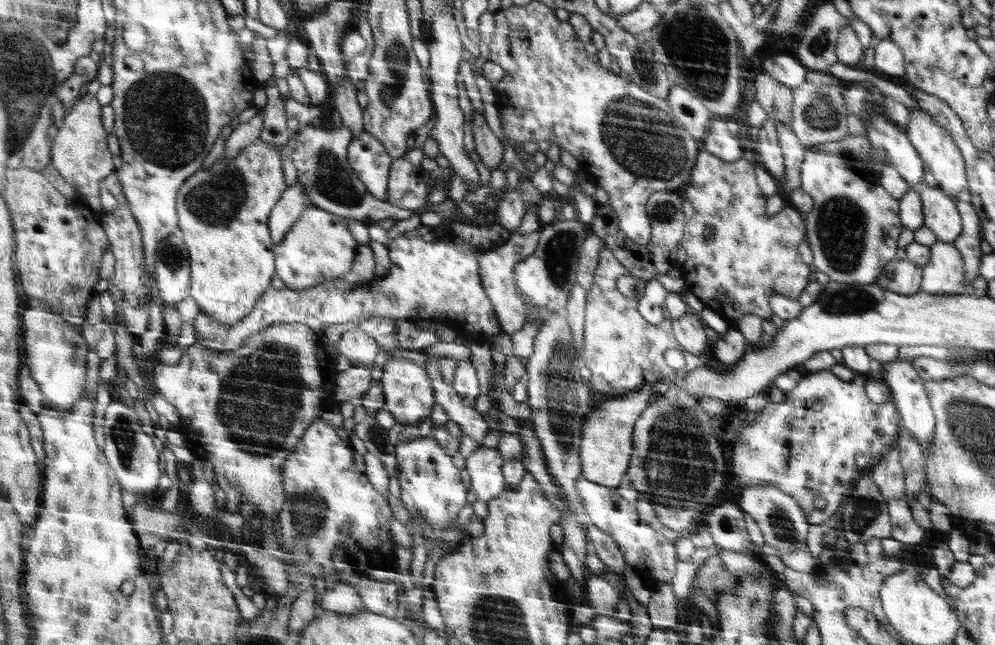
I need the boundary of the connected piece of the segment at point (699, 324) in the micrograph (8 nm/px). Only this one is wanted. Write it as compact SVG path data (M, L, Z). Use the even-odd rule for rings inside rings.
M692 310L671 322L675 339L684 347L685 354L691 358L702 356L709 350L705 326L700 315Z

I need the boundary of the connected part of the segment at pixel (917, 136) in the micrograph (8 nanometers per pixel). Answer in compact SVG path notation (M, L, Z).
M909 108L909 110L910 120L908 120L905 129L911 136L911 142L914 144L915 150L919 152L923 162L928 165L928 170L937 181L938 188L956 199L958 193L966 190L968 184L966 160L963 158L962 152L956 148L955 140L951 134L948 134L948 130L940 126L930 114L927 114L926 111L912 110L912 108Z

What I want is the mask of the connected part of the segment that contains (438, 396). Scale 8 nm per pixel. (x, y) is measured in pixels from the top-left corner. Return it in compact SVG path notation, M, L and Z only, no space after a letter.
M427 355L426 357L428 366L424 370L435 390L435 404L439 404L446 411L452 422L460 425L463 434L467 434L472 440L476 440L480 446L483 446L482 440L490 432L483 413L475 407L465 404L463 397L458 392L454 392L450 385L446 386L442 382L442 376L438 370L438 358L432 359Z

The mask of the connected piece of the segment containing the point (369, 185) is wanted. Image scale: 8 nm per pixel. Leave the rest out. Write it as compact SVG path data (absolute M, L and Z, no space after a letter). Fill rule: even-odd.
M366 131L358 139L353 140L348 148L347 162L355 170L356 176L372 196L383 201L387 201L387 184L390 180L390 168L393 160L392 156L384 151L384 144Z

